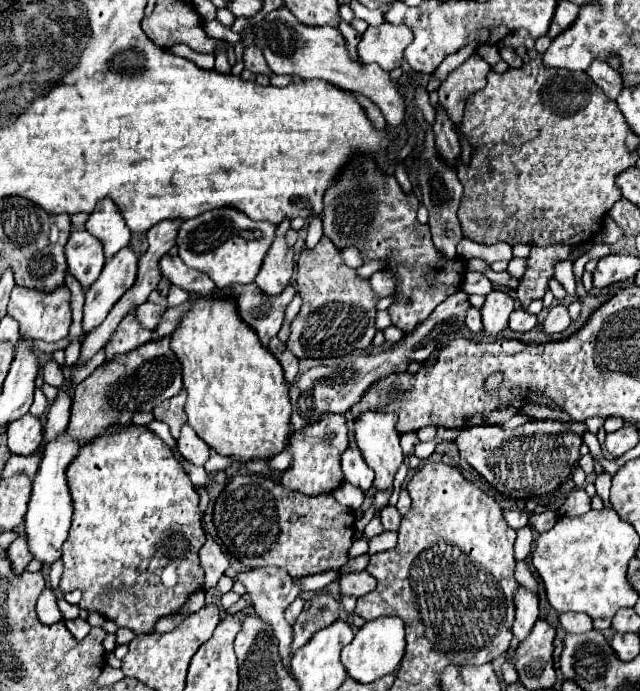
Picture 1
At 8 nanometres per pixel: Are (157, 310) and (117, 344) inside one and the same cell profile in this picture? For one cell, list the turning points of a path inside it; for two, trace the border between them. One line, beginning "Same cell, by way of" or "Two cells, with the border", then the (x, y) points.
Two cells, with the border (135, 311), (137, 313), (137, 320), (140, 322), (140, 325), (143, 325), (146, 329), (149, 329), (150, 331), (154, 332)

